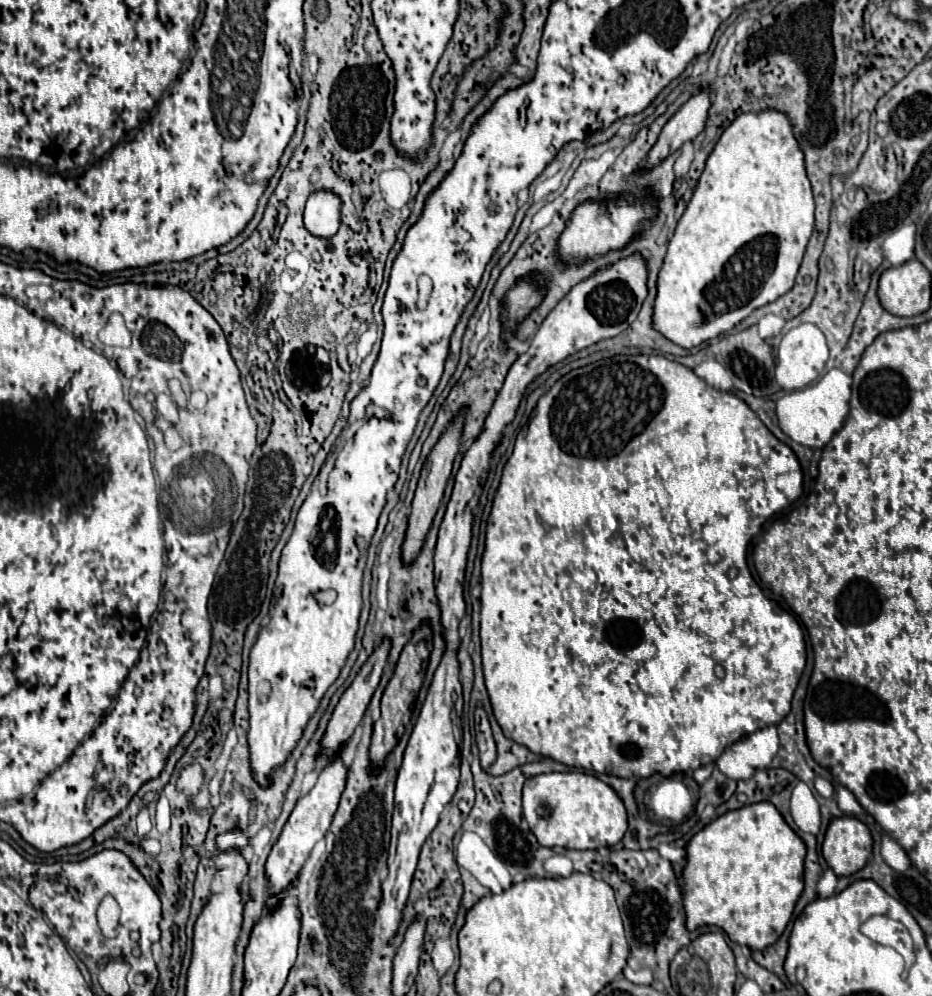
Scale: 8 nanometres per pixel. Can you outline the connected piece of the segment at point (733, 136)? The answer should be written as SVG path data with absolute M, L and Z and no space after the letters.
M764 109L758 113L742 113L734 119L734 123L722 133L722 137L718 139L714 151L710 153L708 161L706 161L706 169L702 171L698 185L694 189L694 195L684 211L684 215L678 221L676 233L668 243L668 253L664 257L664 265L658 273L658 281L656 281L656 299L654 299L654 315L652 315L652 327L662 333L666 339L670 339L672 343L684 347L684 349L692 349L698 347L700 343L708 341L708 339L716 339L720 333L726 333L730 329L734 329L742 319L746 319L754 309L764 307L772 301L776 301L778 297L786 295L794 283L796 283L796 275L798 269L802 265L802 257L808 245L808 239L814 231L814 195L812 195L812 185L806 173L806 163L804 163L804 153L794 137L792 131L792 121L786 113L778 111L778 109Z

